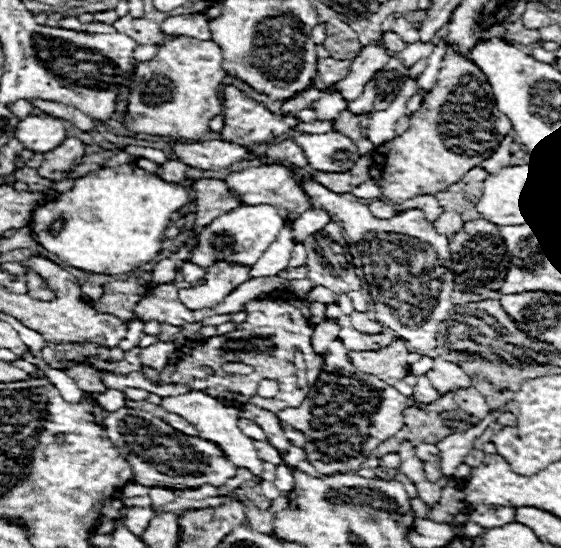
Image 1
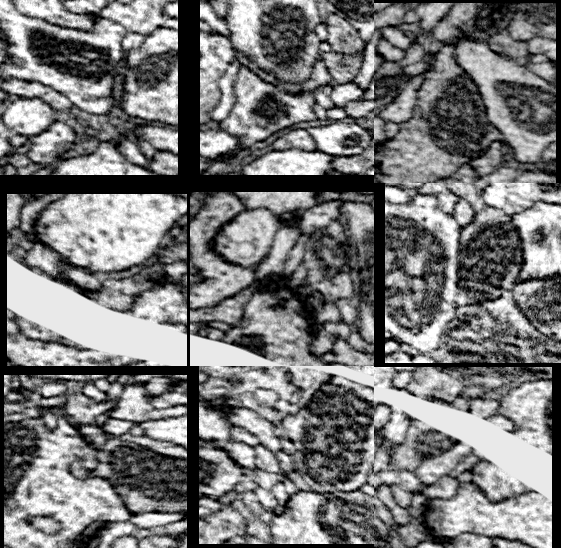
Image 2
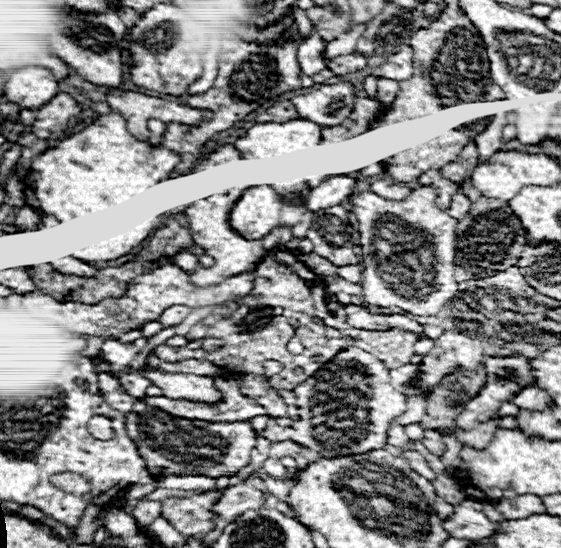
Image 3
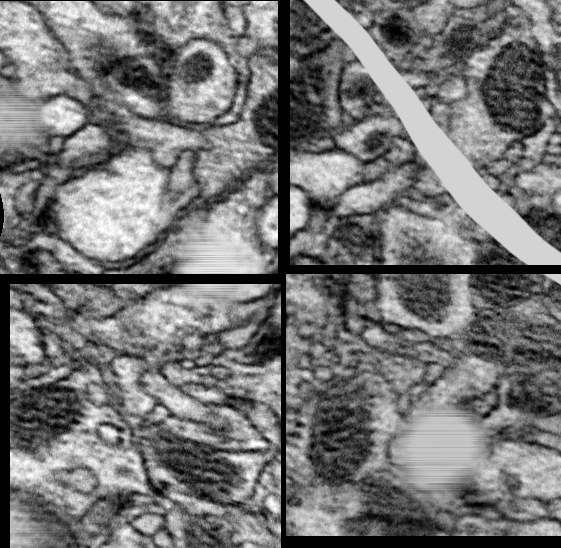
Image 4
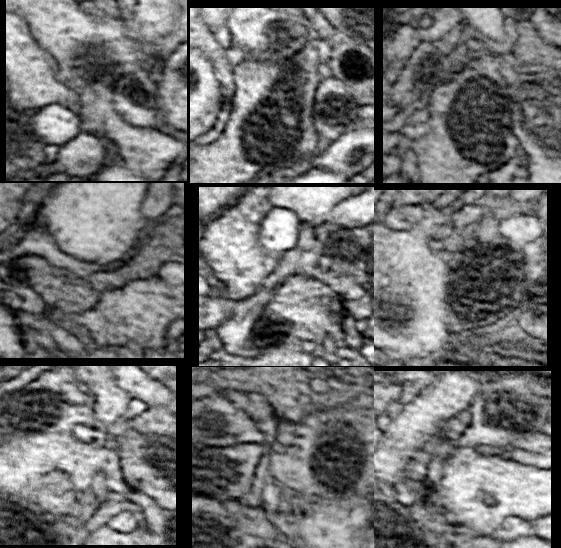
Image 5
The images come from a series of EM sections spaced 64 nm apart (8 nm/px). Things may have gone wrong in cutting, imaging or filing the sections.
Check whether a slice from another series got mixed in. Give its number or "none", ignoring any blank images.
none

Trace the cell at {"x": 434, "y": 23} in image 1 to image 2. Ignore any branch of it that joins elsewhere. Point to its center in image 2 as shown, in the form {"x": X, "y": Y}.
{"x": 431, "y": 12}

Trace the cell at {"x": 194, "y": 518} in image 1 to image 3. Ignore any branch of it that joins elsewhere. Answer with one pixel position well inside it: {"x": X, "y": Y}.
{"x": 237, "y": 500}

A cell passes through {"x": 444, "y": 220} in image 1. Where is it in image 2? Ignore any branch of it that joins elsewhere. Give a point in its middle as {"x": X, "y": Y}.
{"x": 464, "y": 215}

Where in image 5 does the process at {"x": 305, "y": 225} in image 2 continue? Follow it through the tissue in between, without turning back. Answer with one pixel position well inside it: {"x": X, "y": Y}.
{"x": 358, "y": 212}

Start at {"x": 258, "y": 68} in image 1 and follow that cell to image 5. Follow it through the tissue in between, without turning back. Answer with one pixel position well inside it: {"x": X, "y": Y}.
{"x": 255, "y": 27}

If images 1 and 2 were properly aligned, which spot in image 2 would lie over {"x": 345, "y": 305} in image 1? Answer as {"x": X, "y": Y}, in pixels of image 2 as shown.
{"x": 338, "y": 315}

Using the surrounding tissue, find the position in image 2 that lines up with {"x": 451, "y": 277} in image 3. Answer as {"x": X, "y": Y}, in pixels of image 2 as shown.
{"x": 454, "y": 304}

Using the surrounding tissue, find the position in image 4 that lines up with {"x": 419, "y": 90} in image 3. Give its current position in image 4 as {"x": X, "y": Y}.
{"x": 472, "y": 108}

